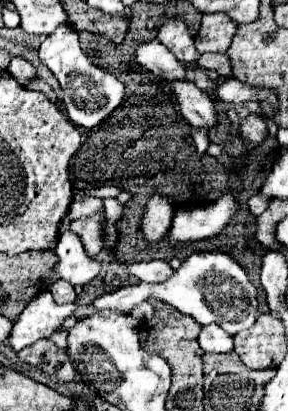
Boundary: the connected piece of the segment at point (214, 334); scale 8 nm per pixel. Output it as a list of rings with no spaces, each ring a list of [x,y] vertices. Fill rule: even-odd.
[[[206,325],[198,337],[198,343],[206,353],[232,351],[232,337],[224,333],[224,329],[218,325]]]

